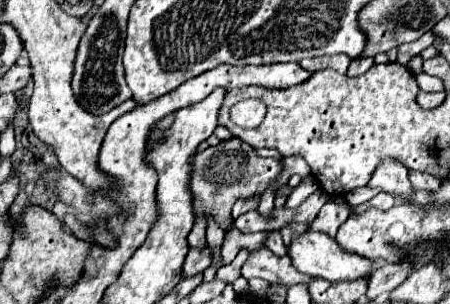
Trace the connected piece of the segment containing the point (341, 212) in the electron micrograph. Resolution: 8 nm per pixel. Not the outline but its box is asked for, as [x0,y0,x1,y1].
[309,199,349,237]

